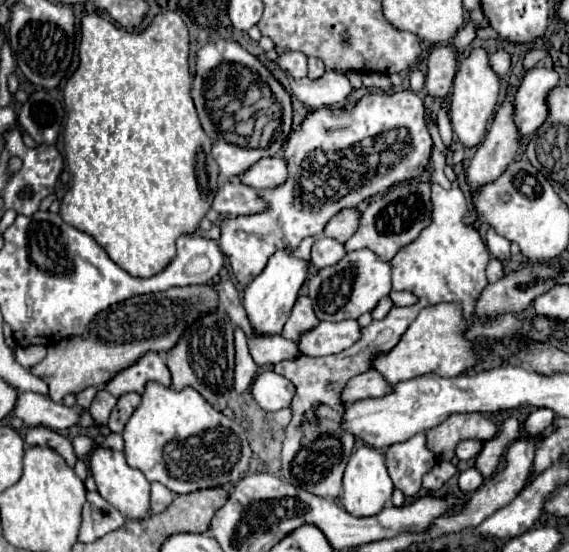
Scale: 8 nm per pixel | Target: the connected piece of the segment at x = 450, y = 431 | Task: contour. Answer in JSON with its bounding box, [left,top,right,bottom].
[427,413,497,461]

